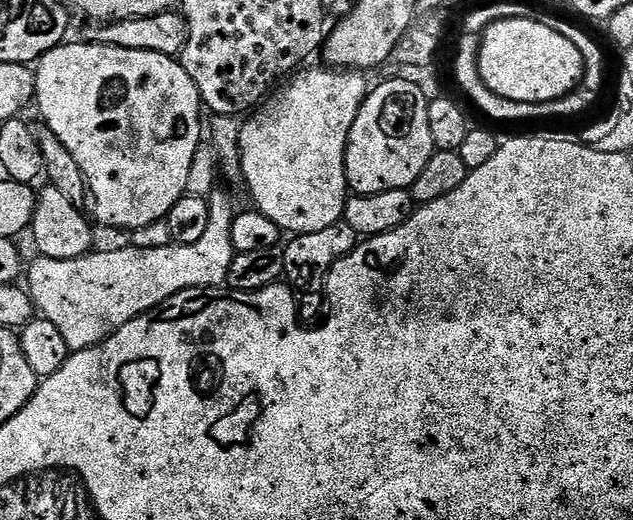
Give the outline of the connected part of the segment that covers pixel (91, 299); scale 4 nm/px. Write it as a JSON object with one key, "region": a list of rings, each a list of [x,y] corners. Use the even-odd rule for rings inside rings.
{"region":[[[220,192],[213,193],[210,198],[210,228],[194,244],[171,244],[162,248],[138,248],[125,244],[121,250],[100,250],[89,252],[74,260],[54,260],[36,256],[31,266],[28,266],[27,289],[37,311],[64,337],[69,351],[88,350],[99,342],[118,332],[130,320],[150,312],[156,306],[161,306],[178,292],[183,290],[205,290],[208,286],[223,287],[228,280],[230,264],[236,257],[236,249],[230,240],[230,228],[234,217],[232,202]]]}

